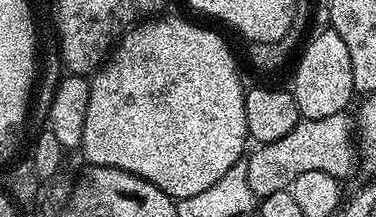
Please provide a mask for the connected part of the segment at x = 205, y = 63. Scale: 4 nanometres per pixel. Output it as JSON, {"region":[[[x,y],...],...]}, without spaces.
{"region":[[[163,18],[143,20],[131,27],[117,45],[112,49],[109,57],[103,65],[95,71],[90,79],[91,91],[89,92],[89,112],[85,114],[85,132],[81,136],[81,155],[91,166],[108,166],[109,168],[121,168],[133,176],[141,176],[141,180],[149,180],[161,192],[165,192],[173,199],[181,199],[185,196],[197,196],[197,192],[205,192],[205,188],[213,188],[233,164],[237,164],[244,157],[249,146],[247,125],[245,124],[245,85],[239,79],[239,66],[227,47],[227,42],[215,30],[206,30],[187,18]]]}

